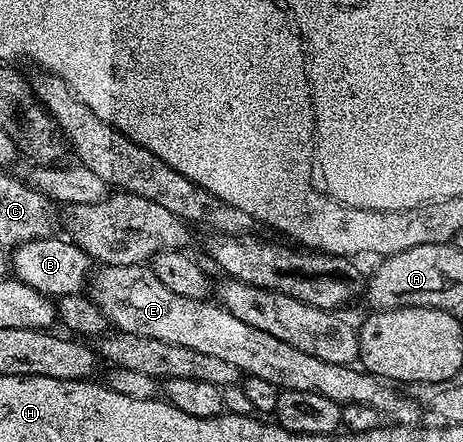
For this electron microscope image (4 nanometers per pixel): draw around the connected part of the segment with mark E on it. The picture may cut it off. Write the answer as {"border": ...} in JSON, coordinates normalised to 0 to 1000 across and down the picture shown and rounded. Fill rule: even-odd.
{"border":[[[322,600],[302,602],[222,602],[201,613],[190,640],[190,670],[225,706],[231,731],[248,749],[294,760],[328,760],[328,769],[354,769],[354,778],[389,778],[389,787],[415,787],[421,796],[443,796],[449,805],[469,805],[490,824],[510,824],[525,848],[564,851],[570,860],[596,869],[603,885],[637,882],[639,887],[691,887],[691,896],[708,896],[732,914],[795,914],[812,923],[844,957],[864,964],[890,964],[905,952],[903,916],[881,896],[857,891],[849,871],[836,869],[810,846],[795,846],[771,826],[737,828],[708,824],[700,814],[683,814],[683,805],[665,805],[665,796],[648,796],[648,787],[631,787],[631,778],[613,778],[613,769],[596,769],[596,760],[579,760],[579,751],[562,751],[562,742],[544,742],[544,733],[527,733],[527,724],[510,724],[501,706],[492,706],[462,679],[408,676],[371,661],[350,643]]]}

